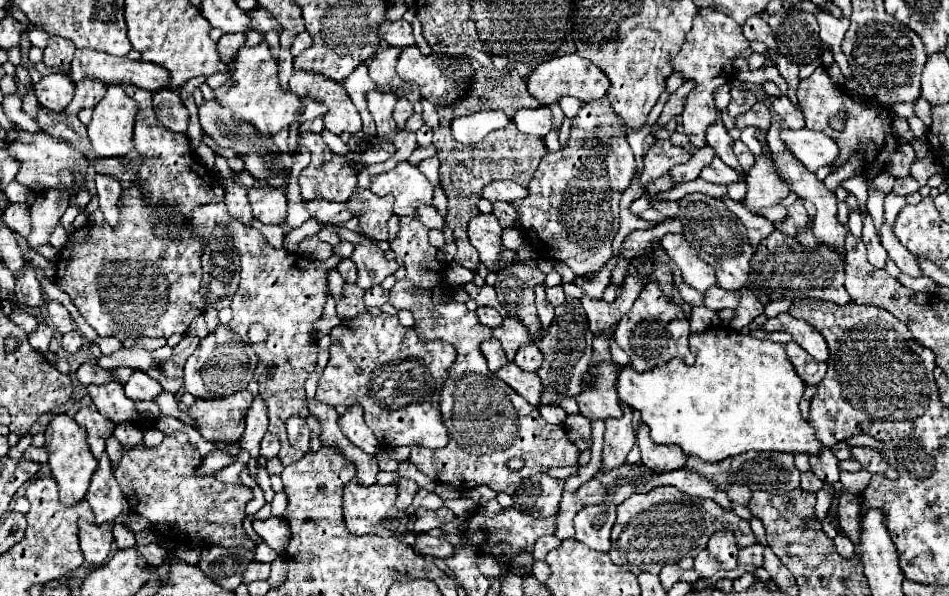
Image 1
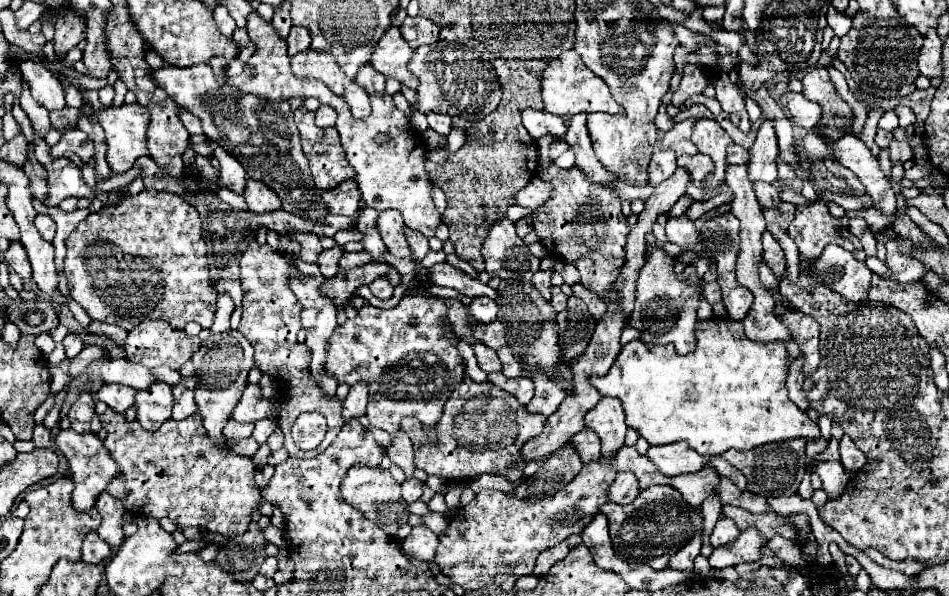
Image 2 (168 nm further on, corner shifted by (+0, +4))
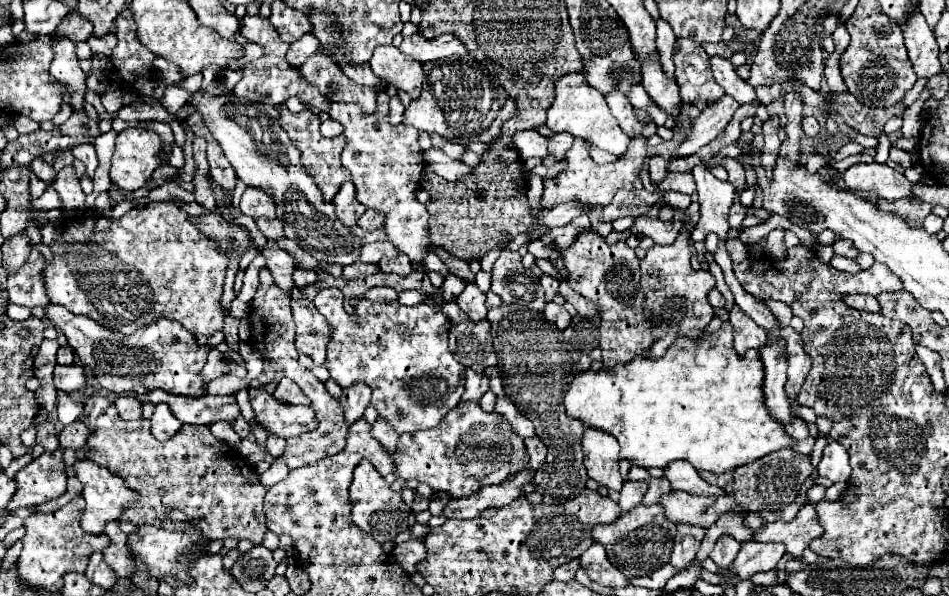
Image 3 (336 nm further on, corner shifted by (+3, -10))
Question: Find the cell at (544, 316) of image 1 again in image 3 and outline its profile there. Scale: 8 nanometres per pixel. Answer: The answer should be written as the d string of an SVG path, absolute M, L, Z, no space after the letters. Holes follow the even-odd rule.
M543 274L543 276L541 276L541 286L543 286L543 290L545 290L547 302L551 302L551 300L553 300L553 296L557 294L559 280L557 280L557 278L553 278L553 276L549 276L549 274Z

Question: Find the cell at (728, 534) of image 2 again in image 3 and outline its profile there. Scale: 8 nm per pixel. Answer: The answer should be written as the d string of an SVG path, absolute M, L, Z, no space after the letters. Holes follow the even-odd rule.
M721 536L715 542L715 548L713 548L713 552L709 556L719 568L729 568L731 562L735 560L739 548L741 548L741 544L733 536Z

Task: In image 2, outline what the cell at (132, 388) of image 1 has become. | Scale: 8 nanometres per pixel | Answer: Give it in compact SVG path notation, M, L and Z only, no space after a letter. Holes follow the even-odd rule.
M154 382L146 390L138 390L134 394L136 420L146 430L158 430L170 418L172 406L172 386L164 382Z

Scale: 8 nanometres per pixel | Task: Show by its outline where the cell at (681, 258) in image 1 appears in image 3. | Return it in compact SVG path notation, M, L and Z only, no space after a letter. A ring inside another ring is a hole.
M639 216L639 218L635 218L635 224L629 228L629 232L649 236L651 240L655 240L655 244L665 246L665 244L673 244L677 234L681 232L681 226L683 226L683 222L677 222L677 220L661 222L659 218Z

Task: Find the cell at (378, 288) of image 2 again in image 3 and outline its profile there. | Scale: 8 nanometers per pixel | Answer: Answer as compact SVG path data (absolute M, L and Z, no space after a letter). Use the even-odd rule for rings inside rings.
M371 288L365 292L365 298L371 302L381 302L381 304L389 304L393 300L397 300L397 292L393 288Z

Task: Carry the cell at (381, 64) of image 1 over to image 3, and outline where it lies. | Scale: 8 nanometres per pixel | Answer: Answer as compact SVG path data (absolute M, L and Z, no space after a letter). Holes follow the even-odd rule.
M377 46L369 62L375 76L389 80L389 84L407 92L412 100L419 98L423 84L421 62L401 54L395 46Z

